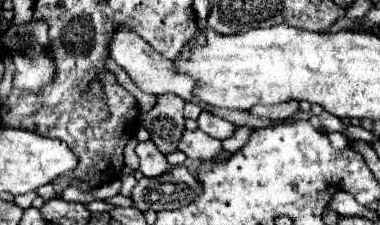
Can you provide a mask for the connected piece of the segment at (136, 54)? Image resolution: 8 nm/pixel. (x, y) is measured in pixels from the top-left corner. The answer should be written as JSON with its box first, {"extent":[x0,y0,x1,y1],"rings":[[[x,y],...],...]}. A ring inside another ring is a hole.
{"extent":[110,28,194,102],"rings":[[[128,28],[116,30],[112,40],[110,40],[110,56],[116,60],[116,64],[120,64],[130,78],[134,80],[134,84],[146,92],[146,94],[164,94],[164,92],[174,92],[180,94],[186,102],[194,102],[194,80],[186,78],[186,74],[178,74],[178,70],[174,70],[174,62],[164,58],[162,54],[158,54],[156,50],[152,50],[152,46],[146,46],[146,42],[134,34]]]}

